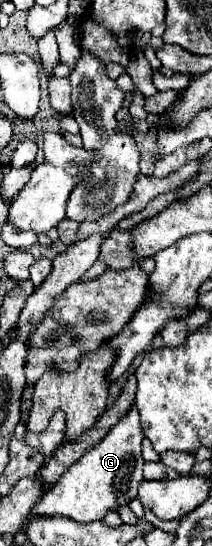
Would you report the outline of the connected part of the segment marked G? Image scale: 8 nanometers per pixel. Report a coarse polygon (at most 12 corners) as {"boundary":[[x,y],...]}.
{"boundary":[[136,405],[48,489],[36,515],[80,523],[136,497]]}

